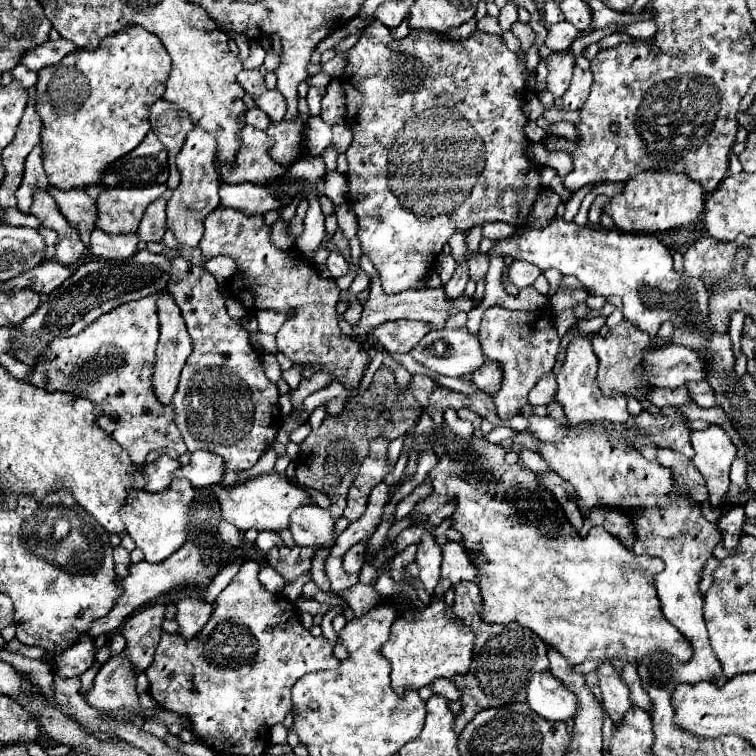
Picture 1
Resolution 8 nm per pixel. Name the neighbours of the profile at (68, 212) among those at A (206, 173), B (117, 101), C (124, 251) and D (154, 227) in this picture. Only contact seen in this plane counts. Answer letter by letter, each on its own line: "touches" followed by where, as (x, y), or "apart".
A: apart
B: touches (66, 190)
C: touches (89, 236)
D: apart

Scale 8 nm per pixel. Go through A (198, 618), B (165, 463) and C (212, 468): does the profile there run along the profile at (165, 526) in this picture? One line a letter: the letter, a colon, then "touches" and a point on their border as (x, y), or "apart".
A: apart
B: touches (158, 491)
C: touches (188, 480)

